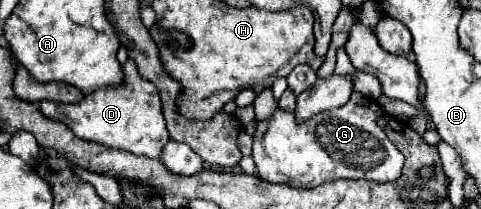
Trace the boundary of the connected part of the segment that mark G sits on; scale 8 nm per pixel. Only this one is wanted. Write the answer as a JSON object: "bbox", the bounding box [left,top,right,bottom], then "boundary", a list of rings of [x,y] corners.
{"bbox":[252,92,404,188],"boundary":[[[352,92],[350,100],[330,112],[316,114],[310,118],[310,122],[296,124],[294,116],[290,112],[274,112],[268,122],[258,122],[258,130],[254,136],[252,156],[256,162],[258,176],[266,182],[278,182],[288,184],[292,188],[316,188],[324,182],[332,182],[338,178],[350,178],[350,180],[374,180],[374,182],[394,182],[400,178],[404,158],[400,150],[388,140],[384,128],[378,126],[378,118],[384,116],[384,110],[378,102]]]}

